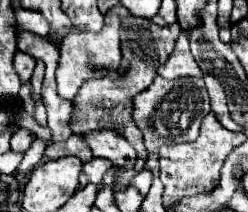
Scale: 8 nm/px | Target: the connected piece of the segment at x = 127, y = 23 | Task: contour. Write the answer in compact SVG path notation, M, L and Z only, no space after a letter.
M129 16L127 20L123 20L121 24L121 50L123 50L123 60L117 72L107 74L101 80L87 80L81 88L79 94L73 98L73 112L71 112L71 120L69 120L69 128L73 130L73 134L83 134L89 130L101 130L101 128L119 128L123 132L123 136L131 142L131 146L137 150L137 161L131 170L124 168L112 167L111 170L105 172L103 182L107 186L115 184L115 176L119 176L117 180L125 184L129 184L131 178L142 170L146 158L147 148L143 142L143 134L137 128L135 120L133 120L133 98L137 94L141 94L143 90L147 90L151 86L151 82L157 76L157 68L169 58L169 54L175 48L175 42L179 38L179 24L171 24L171 26L157 26L151 20L143 20L143 18L135 18Z

